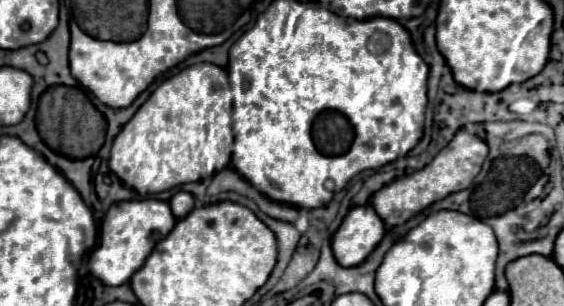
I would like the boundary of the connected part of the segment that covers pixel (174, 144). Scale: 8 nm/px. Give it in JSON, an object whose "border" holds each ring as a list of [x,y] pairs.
{"border":[[[207,62],[185,68],[177,76],[165,80],[113,140],[109,168],[141,196],[159,194],[187,182],[211,178],[215,172],[227,168],[231,160],[231,148],[233,148],[231,108],[225,98],[227,88],[229,88],[227,72]]]}

